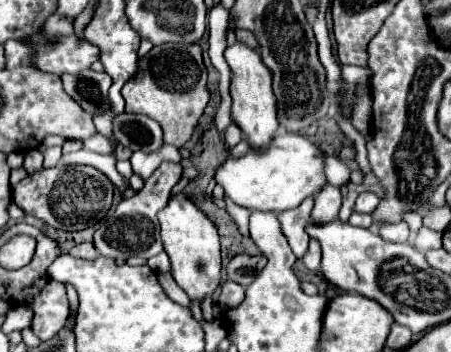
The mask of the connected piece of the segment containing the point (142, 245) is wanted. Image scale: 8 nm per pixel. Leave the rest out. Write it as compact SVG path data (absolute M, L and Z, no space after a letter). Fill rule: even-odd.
M163 161L157 167L157 171L145 181L145 187L139 193L135 193L131 199L123 199L117 205L115 213L99 225L99 229L95 231L95 239L93 239L97 251L105 257L123 259L123 261L131 255L137 255L139 251L141 251L141 257L145 257L145 259L161 253L163 245L159 239L157 213L167 205L167 201L171 197L171 189L179 179L181 179L181 165Z

